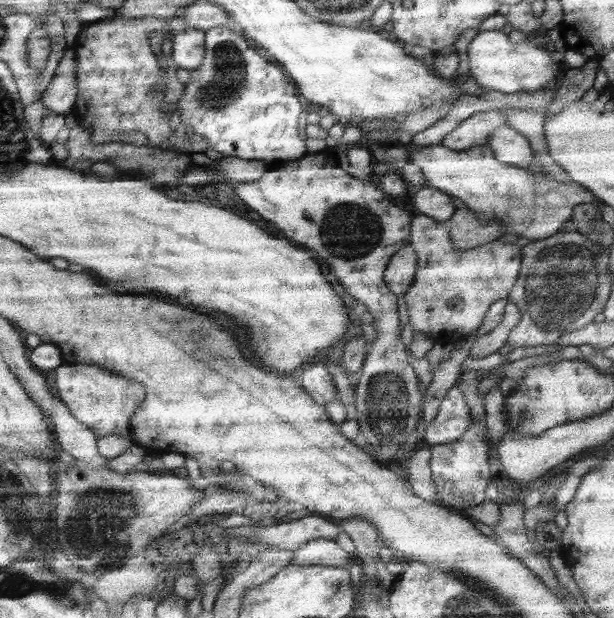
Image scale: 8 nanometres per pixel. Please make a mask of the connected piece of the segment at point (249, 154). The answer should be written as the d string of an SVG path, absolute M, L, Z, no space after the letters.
M226 26L212 28L206 32L206 58L202 68L192 72L190 82L182 88L184 96L174 106L176 120L182 120L192 128L192 136L202 136L206 140L208 150L214 150L224 156L238 156L244 160L268 160L268 162L294 162L302 160L306 150L306 140L300 138L300 120L304 112L304 104L300 100L298 86L292 84L288 74L268 62L256 48L252 48L244 34L232 32Z

